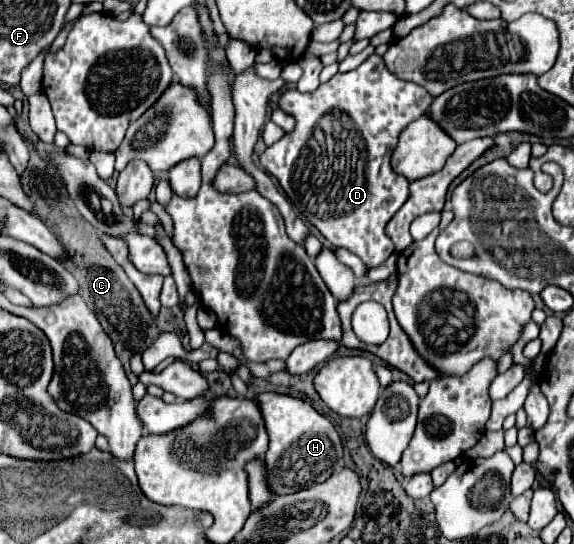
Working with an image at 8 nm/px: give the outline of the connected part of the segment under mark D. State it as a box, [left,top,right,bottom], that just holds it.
[261,55,433,267]

